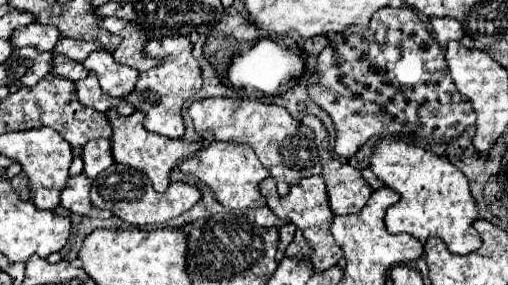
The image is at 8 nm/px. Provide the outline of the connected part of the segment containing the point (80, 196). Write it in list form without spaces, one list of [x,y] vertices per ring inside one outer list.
[[[85,174],[71,176],[67,180],[65,190],[61,192],[61,206],[71,210],[73,214],[79,216],[91,216],[91,218],[111,218],[113,214],[109,210],[101,210],[91,204],[89,200],[89,190],[91,190],[93,180],[87,178]]]

